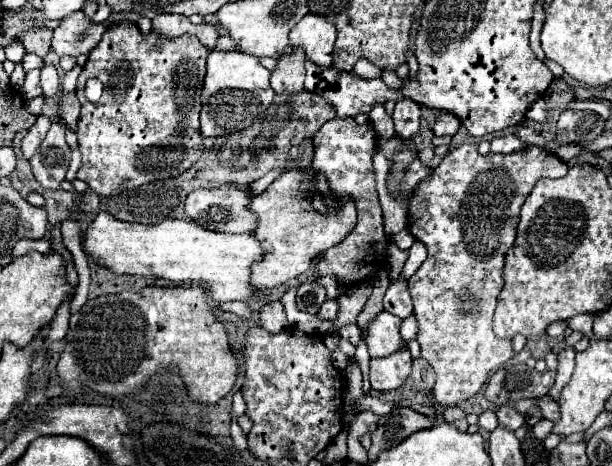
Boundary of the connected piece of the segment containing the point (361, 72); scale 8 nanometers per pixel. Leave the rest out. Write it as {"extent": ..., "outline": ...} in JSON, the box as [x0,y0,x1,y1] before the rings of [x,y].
{"extent":[353,58,383,80],"outline":[[[367,58],[359,60],[359,62],[355,64],[353,72],[355,72],[355,76],[357,76],[357,78],[361,78],[361,80],[373,80],[373,78],[381,78],[381,74],[383,74],[383,72],[381,72],[379,68],[375,68],[375,64],[371,64]]]}

